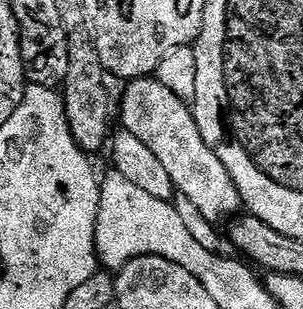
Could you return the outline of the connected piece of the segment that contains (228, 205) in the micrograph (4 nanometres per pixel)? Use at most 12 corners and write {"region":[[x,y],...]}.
{"region":[[157,78],[118,100],[123,129],[215,226],[242,208],[189,101]]}

